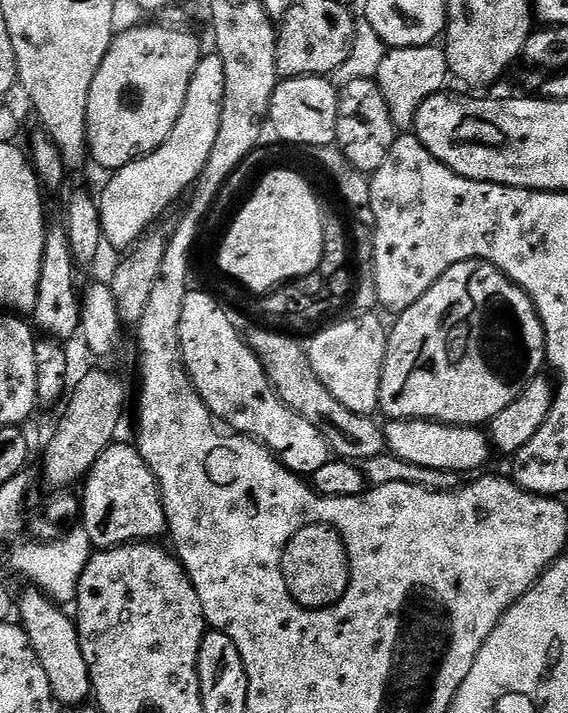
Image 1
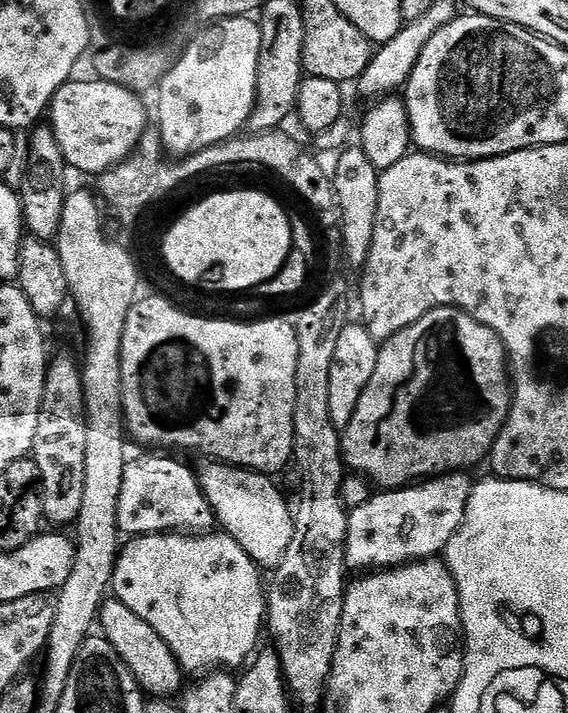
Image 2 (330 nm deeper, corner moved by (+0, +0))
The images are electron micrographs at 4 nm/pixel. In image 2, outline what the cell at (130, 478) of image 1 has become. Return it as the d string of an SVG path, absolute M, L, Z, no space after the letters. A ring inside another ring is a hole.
M216 530L211 534L152 532L149 536L137 536L129 539L121 547L114 566L110 592L115 599L130 606L130 610L134 610L134 614L138 614L138 618L142 618L142 622L150 622L150 626L154 626L154 630L162 638L162 642L166 642L166 646L170 646L170 650L176 655L176 660L185 673L207 674L213 670L236 670L236 667L239 669L241 666L247 665L250 657L257 651L256 643L260 640L260 631L262 633L265 631L268 610L266 580L263 580L260 575L262 575L260 565L255 564L250 558L250 554L246 554L246 550L242 550L242 546L238 546L238 542L234 542L234 538L223 530Z

